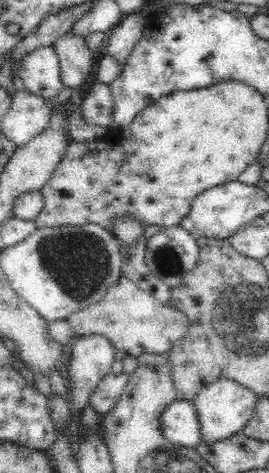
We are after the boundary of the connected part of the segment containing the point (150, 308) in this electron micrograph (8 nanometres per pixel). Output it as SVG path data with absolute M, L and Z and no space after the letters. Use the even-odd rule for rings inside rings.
M122 274L98 302L87 307L66 318L66 323L71 324L71 332L76 338L99 334L107 338L116 351L123 350L135 357L140 354L166 354L176 342L186 336L190 322L182 312L171 305L158 302Z

